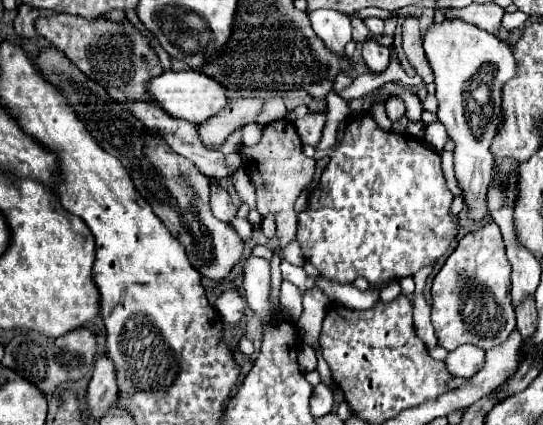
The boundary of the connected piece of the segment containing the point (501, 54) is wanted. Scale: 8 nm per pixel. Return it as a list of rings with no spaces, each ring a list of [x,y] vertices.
[[[457,17],[443,19],[443,23],[433,21],[425,31],[423,49],[425,49],[427,61],[433,69],[433,75],[435,75],[435,85],[437,85],[435,97],[439,101],[437,117],[445,125],[449,137],[455,141],[455,175],[463,189],[463,199],[469,207],[469,217],[479,221],[487,215],[485,195],[487,195],[487,187],[491,183],[491,169],[493,169],[493,157],[489,153],[489,145],[491,145],[491,141],[497,133],[497,125],[499,125],[503,87],[517,73],[515,57],[511,53],[511,47],[505,41],[501,41],[497,35],[487,33],[475,25],[467,25],[467,21],[457,19]]]

